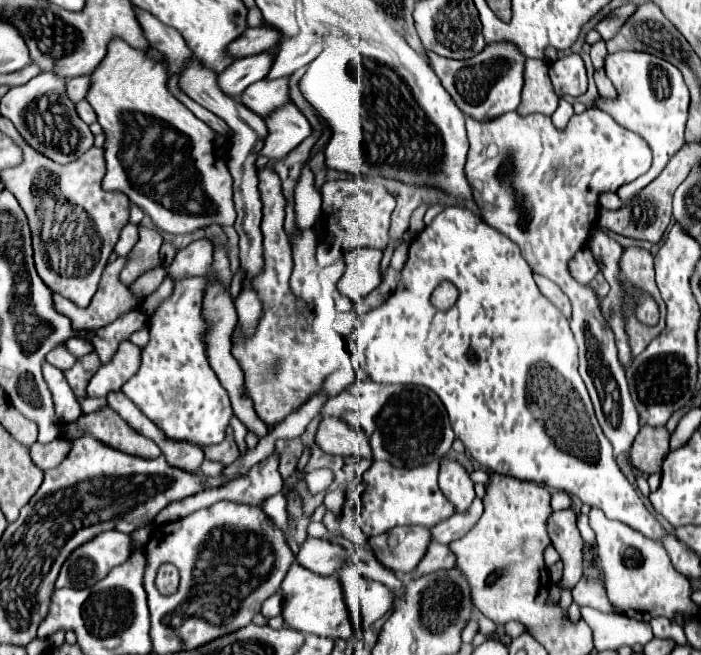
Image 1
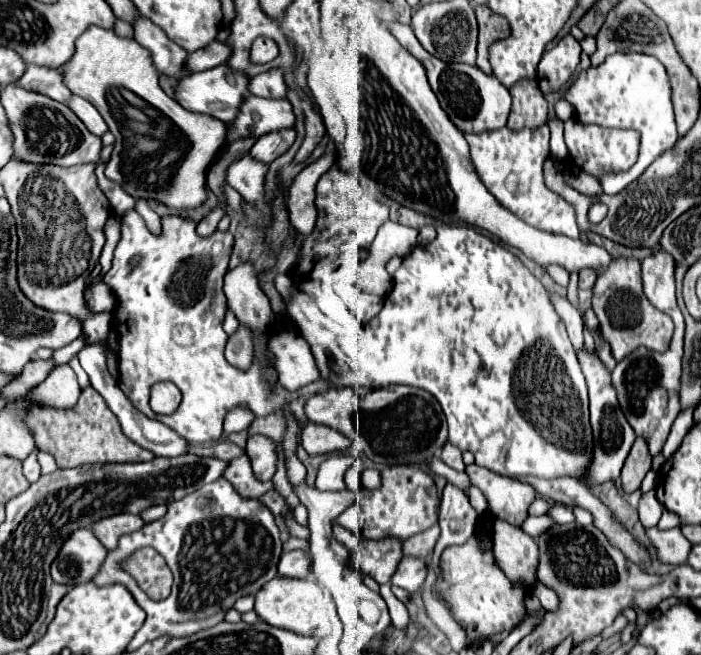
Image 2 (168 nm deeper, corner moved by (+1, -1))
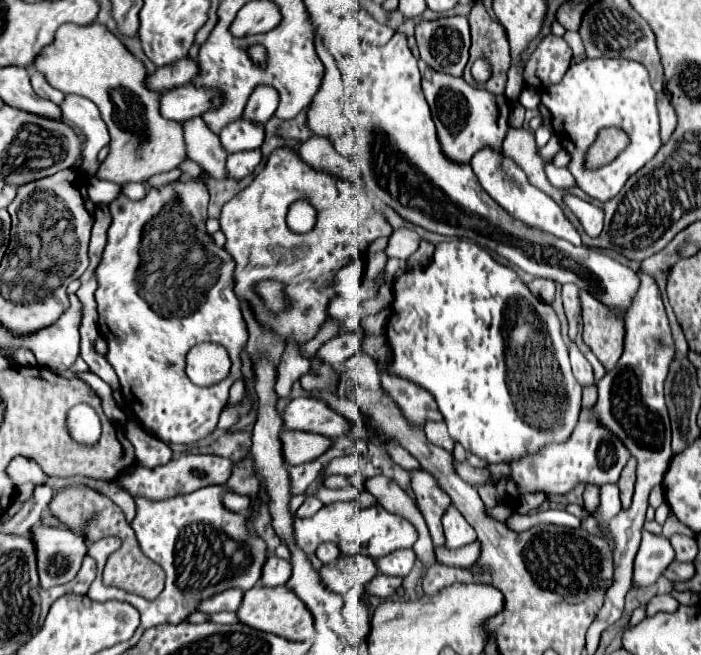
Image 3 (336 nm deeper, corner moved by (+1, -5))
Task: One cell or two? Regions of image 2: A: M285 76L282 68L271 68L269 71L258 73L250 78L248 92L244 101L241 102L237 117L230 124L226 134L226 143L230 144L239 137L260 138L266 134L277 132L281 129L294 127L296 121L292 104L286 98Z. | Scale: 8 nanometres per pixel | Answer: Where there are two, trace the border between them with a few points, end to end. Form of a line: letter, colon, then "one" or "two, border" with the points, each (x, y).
A: two, border (249, 93), (266, 97), (285, 98)

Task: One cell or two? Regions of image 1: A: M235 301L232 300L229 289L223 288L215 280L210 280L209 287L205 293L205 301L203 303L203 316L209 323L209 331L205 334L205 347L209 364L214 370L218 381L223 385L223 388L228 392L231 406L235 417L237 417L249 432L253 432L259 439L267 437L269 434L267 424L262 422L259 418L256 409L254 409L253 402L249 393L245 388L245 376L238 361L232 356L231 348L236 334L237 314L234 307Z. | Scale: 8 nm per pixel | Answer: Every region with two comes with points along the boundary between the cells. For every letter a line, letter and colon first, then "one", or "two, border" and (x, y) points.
A: one

